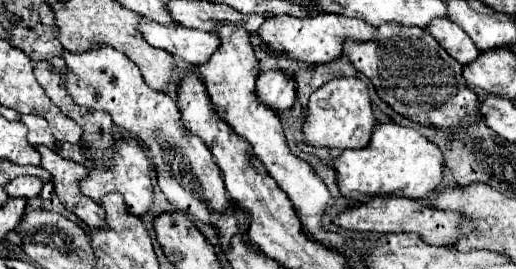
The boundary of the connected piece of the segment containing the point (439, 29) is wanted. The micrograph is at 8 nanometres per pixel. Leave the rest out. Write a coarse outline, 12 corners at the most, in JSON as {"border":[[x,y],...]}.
{"border":[[449,18],[427,32],[451,58],[469,64],[479,56],[473,40]]}

